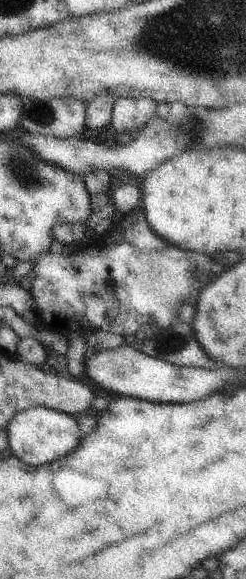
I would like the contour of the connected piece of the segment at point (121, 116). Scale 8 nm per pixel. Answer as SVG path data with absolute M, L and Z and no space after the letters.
M148 97L118 98L113 106L111 124L121 138L141 131L155 115L158 103Z

